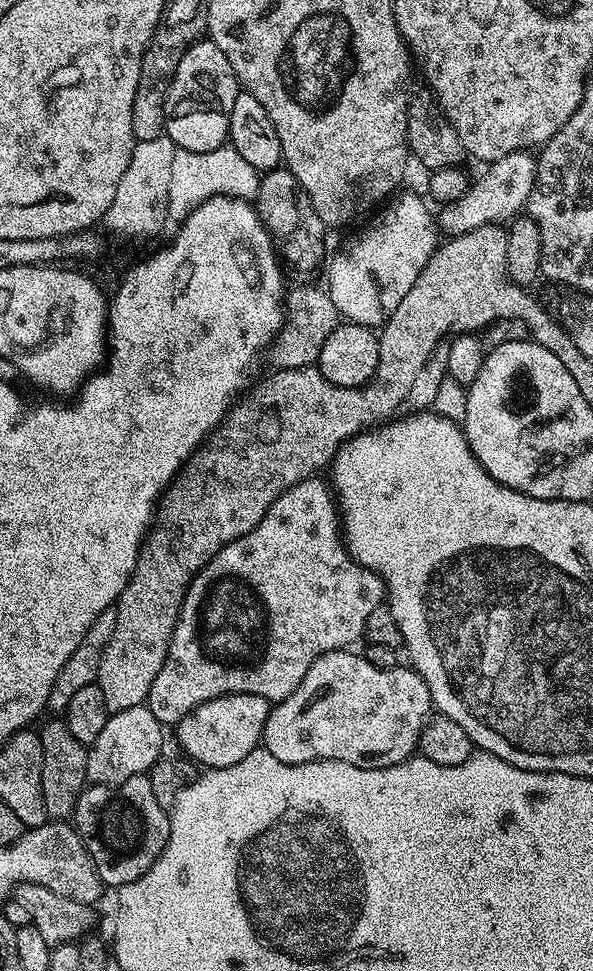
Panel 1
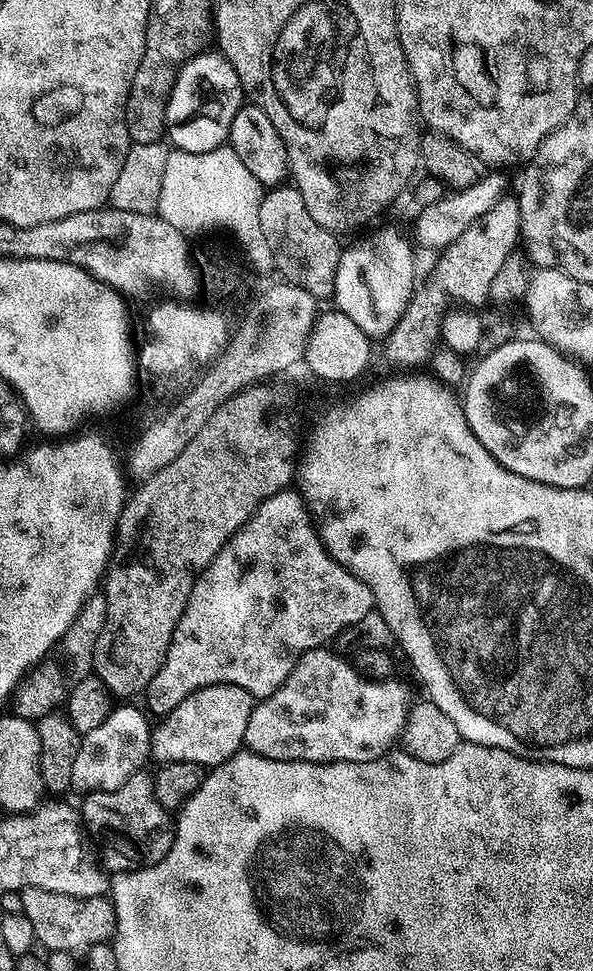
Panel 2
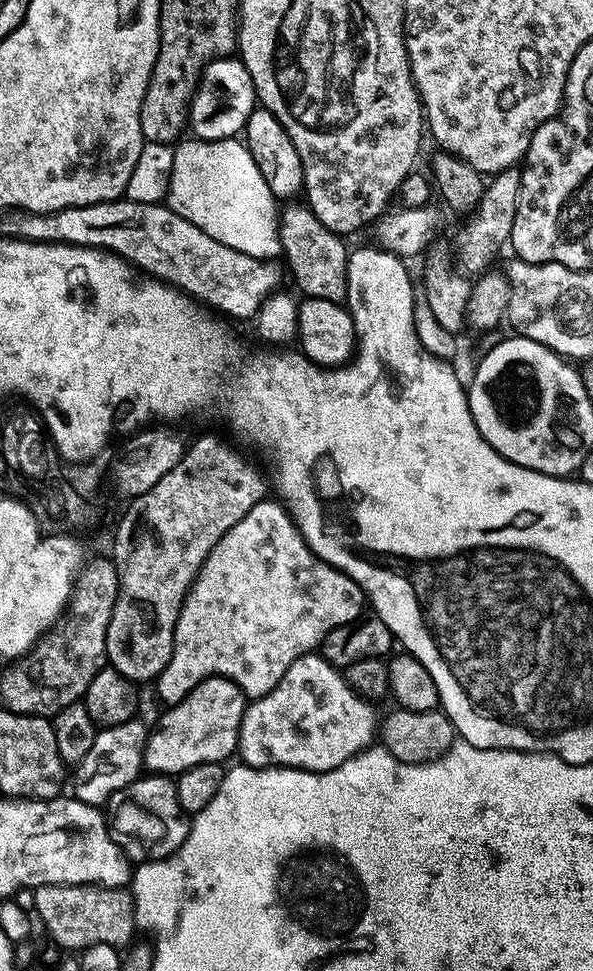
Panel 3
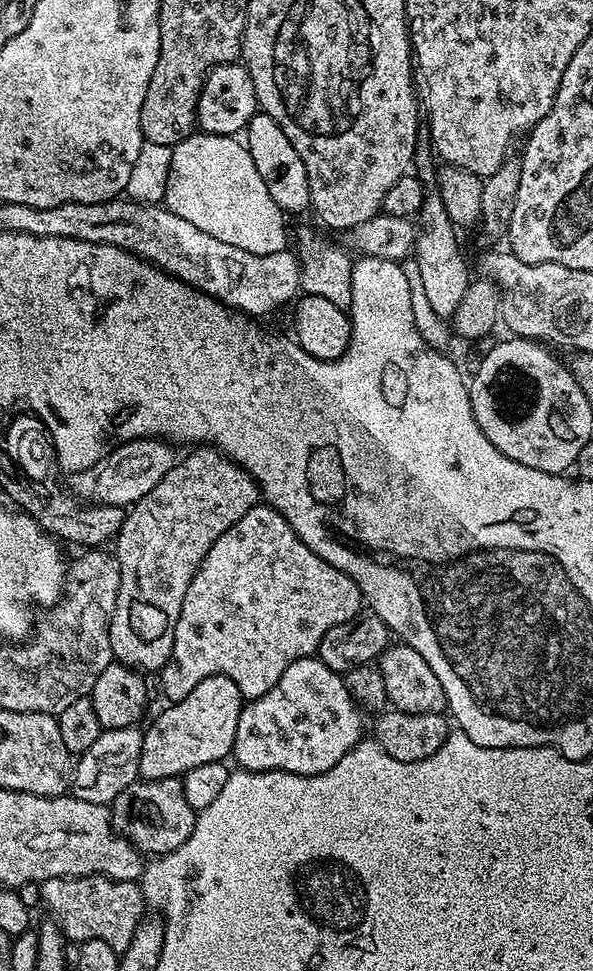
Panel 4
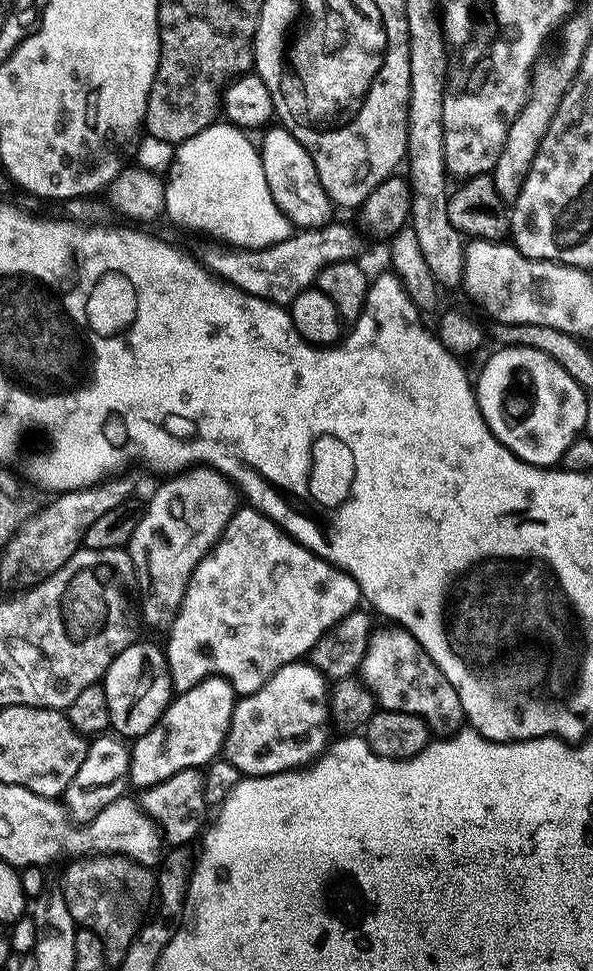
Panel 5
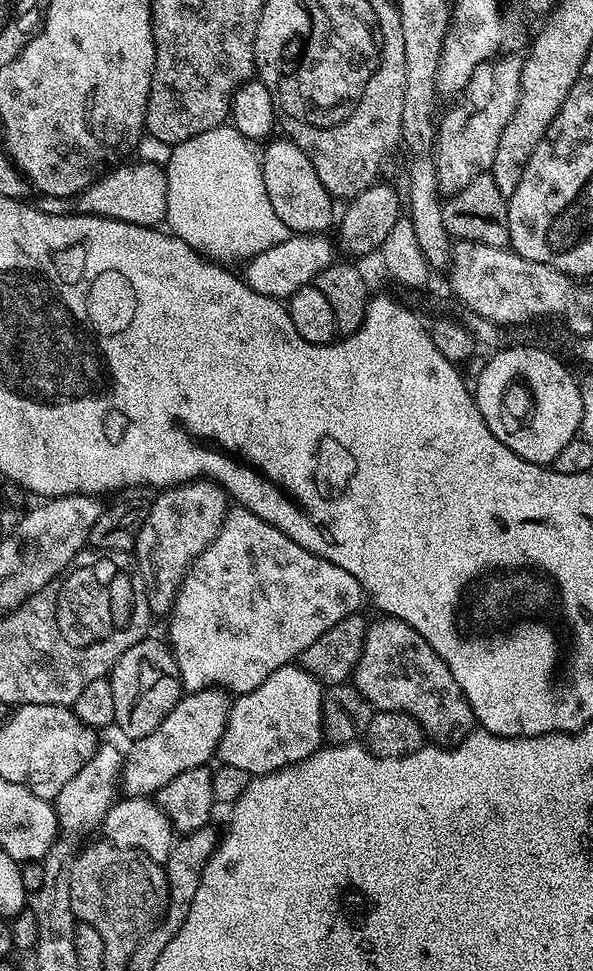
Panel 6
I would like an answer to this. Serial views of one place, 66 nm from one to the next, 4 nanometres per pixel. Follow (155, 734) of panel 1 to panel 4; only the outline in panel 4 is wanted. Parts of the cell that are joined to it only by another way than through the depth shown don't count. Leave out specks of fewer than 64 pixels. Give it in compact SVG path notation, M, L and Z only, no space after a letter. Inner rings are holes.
M139 727L110 728L101 731L98 742L90 750L79 753L70 781L71 795L82 802L111 805L122 790L135 784L140 776L140 755L142 754L143 731Z

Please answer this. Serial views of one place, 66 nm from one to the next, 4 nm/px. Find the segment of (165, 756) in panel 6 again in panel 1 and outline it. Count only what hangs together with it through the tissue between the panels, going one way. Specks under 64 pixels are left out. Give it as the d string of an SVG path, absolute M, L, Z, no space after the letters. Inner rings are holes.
M226 694L214 698L210 702L202 702L202 706L190 710L190 714L183 716L174 725L176 740L180 743L181 750L185 752L181 753L189 761L195 762L205 769L225 768L234 766L234 762L242 762L242 758L246 758L246 754L250 754L261 743L269 707L270 701L258 694Z

